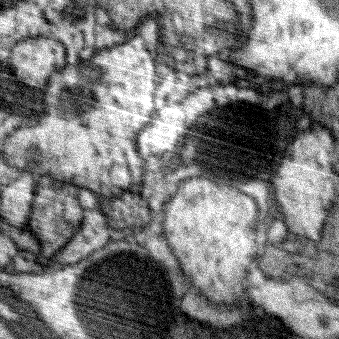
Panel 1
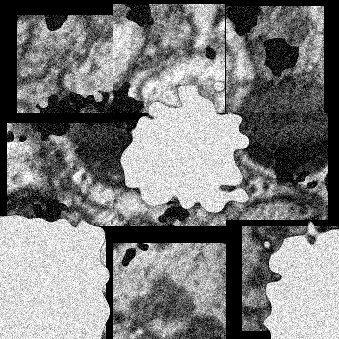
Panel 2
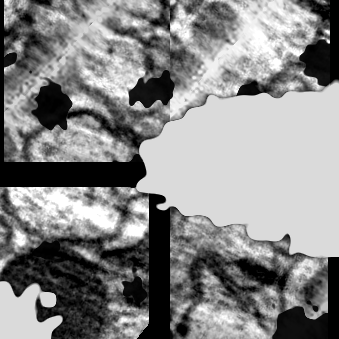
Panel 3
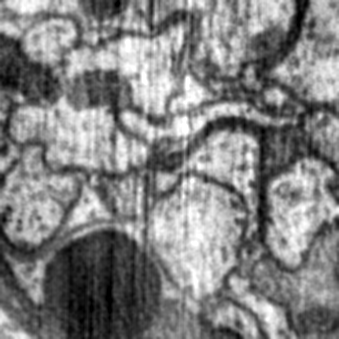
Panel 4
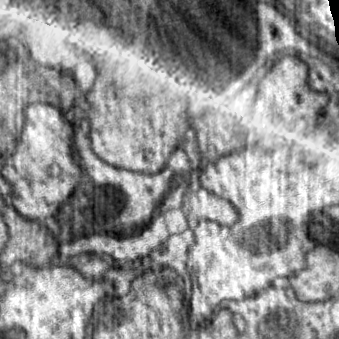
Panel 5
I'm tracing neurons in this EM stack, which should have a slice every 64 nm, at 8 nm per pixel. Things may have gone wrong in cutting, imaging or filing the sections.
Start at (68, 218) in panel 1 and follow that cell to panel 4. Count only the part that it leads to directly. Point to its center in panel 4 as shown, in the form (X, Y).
(32, 203)

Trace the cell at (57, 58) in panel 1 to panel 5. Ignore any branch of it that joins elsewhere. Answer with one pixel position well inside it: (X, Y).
(324, 274)

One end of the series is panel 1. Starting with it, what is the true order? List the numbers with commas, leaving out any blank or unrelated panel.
1, 2, 3, 5, 4

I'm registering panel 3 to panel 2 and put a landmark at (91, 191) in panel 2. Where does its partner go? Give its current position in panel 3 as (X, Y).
(295, 279)

